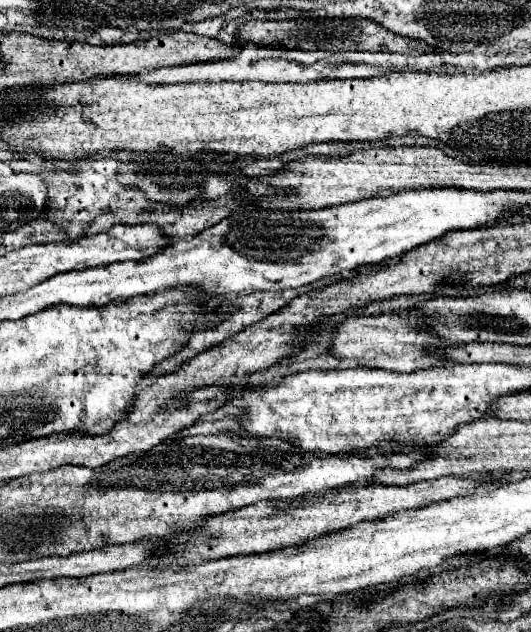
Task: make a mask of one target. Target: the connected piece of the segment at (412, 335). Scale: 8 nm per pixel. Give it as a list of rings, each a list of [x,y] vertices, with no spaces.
[[[382,313],[376,317],[346,317],[342,323],[338,323],[328,355],[336,359],[356,359],[360,367],[408,373],[416,369],[430,369],[434,365],[442,365],[438,357],[424,353],[426,345],[444,345],[444,341],[428,335],[426,325],[420,319],[414,319],[414,315],[400,317],[396,313]]]

